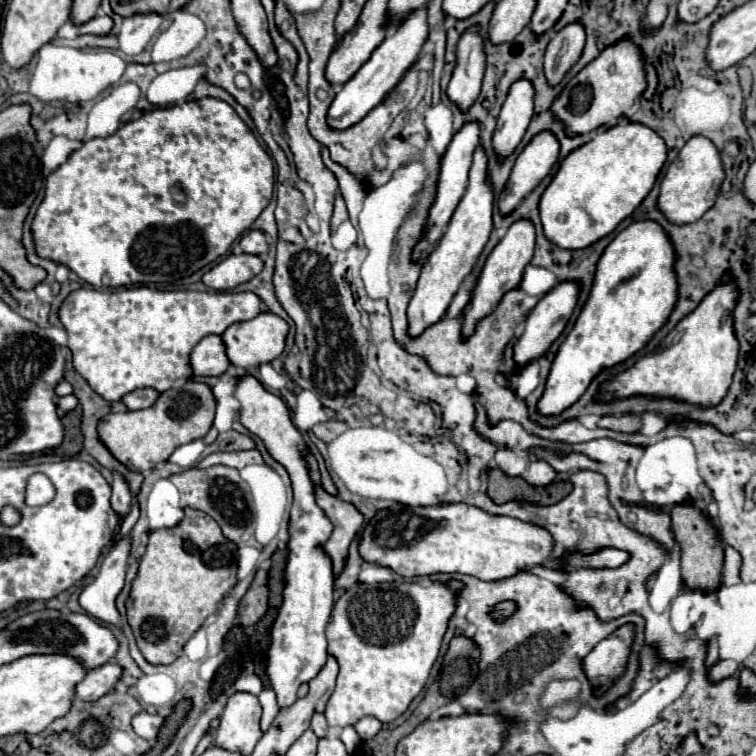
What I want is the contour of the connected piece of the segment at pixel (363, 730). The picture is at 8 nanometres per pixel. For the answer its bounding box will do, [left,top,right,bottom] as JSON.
[354,718,382,740]

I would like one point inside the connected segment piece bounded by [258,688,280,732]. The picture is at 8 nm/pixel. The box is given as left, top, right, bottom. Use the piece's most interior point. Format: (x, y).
(270, 708)

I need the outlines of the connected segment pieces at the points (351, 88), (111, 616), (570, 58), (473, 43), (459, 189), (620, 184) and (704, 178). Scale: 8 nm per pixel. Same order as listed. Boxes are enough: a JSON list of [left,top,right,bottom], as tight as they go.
[[328,8,428,130],[80,536,132,624],[544,24,586,86],[448,26,484,110],[414,122,480,260],[540,122,666,250],[658,136,724,224]]

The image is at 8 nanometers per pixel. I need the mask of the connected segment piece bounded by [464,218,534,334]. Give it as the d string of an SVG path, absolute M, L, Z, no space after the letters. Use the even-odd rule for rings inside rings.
M520 218L508 228L506 236L494 246L494 250L486 258L486 264L480 272L478 284L474 288L474 294L472 294L472 300L470 300L470 306L468 306L468 312L464 316L464 334L474 332L476 320L480 320L488 312L492 312L492 308L500 302L504 292L508 292L512 288L518 288L518 284L522 280L522 274L524 274L524 268L532 260L532 252L534 252L534 224L528 218Z

